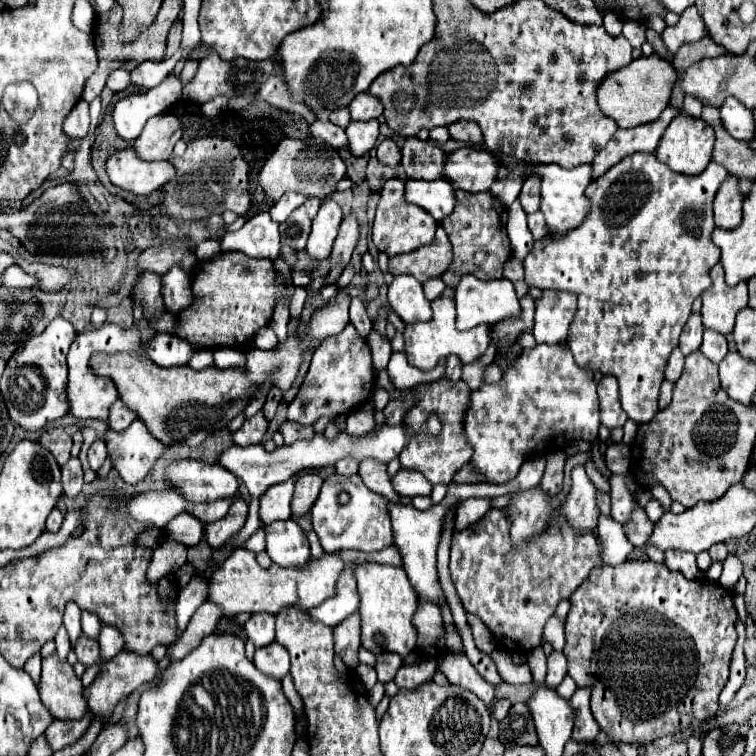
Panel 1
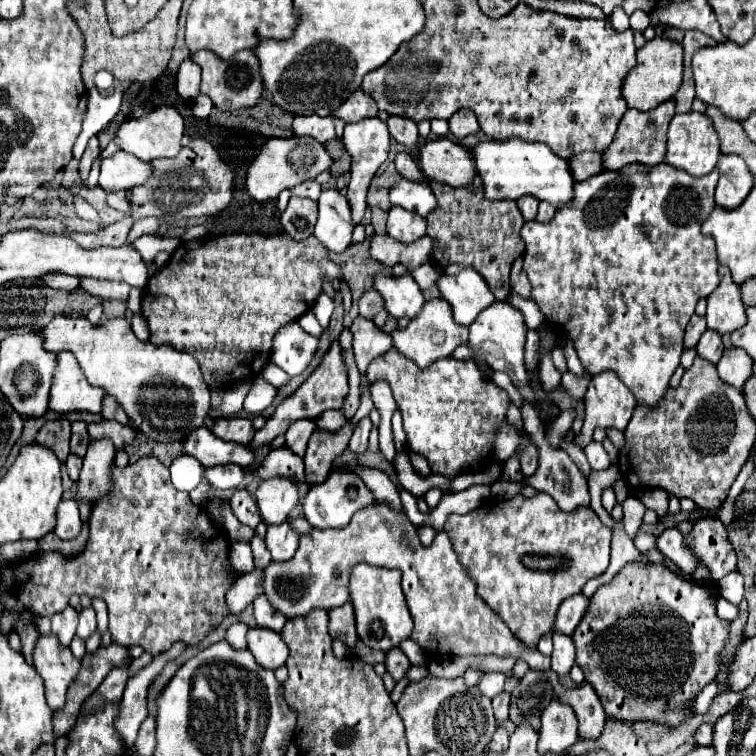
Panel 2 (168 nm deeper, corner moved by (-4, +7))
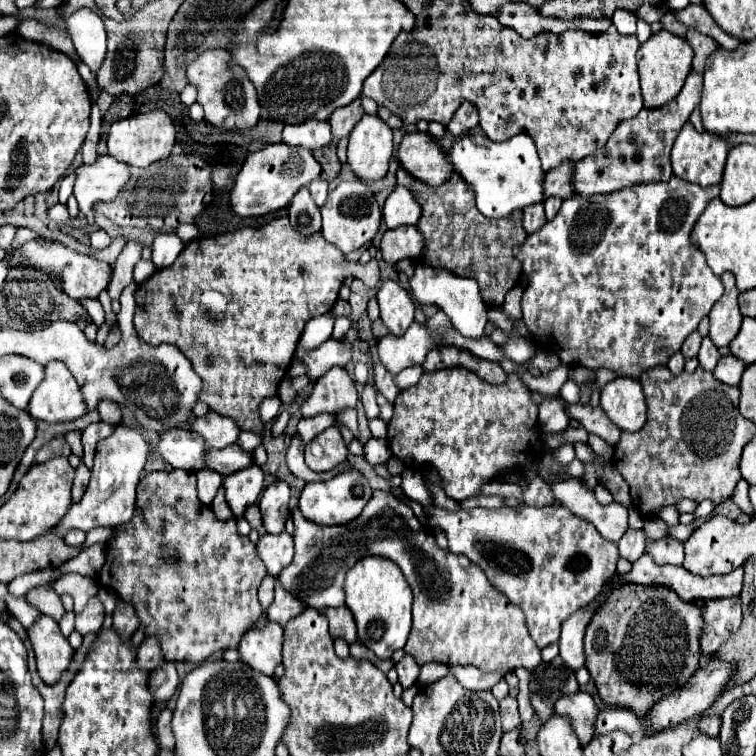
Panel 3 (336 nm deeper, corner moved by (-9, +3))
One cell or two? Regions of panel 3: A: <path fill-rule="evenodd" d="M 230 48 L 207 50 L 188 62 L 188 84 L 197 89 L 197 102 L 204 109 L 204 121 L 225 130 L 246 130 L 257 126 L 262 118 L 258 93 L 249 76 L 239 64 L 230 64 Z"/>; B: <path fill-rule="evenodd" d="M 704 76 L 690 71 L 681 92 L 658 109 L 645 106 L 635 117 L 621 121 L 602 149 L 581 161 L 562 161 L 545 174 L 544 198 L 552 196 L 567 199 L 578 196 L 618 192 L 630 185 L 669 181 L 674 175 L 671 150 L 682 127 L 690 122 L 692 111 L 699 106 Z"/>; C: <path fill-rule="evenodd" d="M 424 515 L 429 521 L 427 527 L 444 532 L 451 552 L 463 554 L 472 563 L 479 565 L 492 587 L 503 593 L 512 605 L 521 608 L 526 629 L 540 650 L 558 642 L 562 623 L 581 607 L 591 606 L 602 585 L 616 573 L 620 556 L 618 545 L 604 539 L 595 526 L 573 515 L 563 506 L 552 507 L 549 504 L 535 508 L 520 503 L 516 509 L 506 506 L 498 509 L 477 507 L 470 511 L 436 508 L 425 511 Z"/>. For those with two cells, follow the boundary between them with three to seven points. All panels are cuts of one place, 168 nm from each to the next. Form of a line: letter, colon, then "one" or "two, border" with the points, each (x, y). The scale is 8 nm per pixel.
A: one
B: two, border (576, 162), (573, 166), (573, 190), (576, 193)
C: one

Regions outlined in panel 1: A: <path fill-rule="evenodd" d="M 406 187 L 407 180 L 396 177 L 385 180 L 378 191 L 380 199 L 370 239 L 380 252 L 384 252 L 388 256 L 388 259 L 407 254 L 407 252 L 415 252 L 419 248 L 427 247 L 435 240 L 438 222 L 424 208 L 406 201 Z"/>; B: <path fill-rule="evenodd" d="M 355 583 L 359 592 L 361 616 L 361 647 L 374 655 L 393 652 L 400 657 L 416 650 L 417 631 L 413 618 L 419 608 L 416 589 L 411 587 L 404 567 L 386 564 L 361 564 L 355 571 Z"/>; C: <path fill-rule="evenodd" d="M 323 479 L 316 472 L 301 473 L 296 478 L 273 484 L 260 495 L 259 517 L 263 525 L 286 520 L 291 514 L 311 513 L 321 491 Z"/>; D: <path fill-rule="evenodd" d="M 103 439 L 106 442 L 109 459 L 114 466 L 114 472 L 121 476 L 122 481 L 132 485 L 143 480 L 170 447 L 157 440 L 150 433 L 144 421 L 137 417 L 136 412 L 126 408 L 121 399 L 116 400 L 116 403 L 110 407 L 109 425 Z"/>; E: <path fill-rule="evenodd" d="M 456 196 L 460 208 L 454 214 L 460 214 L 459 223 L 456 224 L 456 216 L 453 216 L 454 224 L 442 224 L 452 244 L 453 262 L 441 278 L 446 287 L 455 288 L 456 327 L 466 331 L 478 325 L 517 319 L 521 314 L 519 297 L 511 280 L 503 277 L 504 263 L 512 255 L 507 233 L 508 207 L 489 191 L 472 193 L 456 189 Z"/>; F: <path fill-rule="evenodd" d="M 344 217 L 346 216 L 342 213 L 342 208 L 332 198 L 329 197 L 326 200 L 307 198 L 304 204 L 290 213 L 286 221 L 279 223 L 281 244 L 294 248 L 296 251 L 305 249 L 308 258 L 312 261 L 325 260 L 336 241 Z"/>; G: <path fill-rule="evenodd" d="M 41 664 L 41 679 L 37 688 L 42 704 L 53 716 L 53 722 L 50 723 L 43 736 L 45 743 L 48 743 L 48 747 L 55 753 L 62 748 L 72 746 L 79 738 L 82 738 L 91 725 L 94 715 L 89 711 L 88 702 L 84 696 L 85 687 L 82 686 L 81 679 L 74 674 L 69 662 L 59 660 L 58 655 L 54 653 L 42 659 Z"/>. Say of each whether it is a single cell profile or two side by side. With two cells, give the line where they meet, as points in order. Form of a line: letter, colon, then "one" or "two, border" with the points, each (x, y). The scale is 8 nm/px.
A: one
B: one
C: two, border (295, 478), (290, 500), (291, 513)
D: two, border (137, 417), (119, 431), (108, 428)
E: two, border (502, 277), (483, 280), (472, 274), (467, 274), (455, 285), (455, 288)
F: two, border (323, 200), (312, 218), (305, 248)
G: two, border (88, 710), (79, 719), (53, 719)

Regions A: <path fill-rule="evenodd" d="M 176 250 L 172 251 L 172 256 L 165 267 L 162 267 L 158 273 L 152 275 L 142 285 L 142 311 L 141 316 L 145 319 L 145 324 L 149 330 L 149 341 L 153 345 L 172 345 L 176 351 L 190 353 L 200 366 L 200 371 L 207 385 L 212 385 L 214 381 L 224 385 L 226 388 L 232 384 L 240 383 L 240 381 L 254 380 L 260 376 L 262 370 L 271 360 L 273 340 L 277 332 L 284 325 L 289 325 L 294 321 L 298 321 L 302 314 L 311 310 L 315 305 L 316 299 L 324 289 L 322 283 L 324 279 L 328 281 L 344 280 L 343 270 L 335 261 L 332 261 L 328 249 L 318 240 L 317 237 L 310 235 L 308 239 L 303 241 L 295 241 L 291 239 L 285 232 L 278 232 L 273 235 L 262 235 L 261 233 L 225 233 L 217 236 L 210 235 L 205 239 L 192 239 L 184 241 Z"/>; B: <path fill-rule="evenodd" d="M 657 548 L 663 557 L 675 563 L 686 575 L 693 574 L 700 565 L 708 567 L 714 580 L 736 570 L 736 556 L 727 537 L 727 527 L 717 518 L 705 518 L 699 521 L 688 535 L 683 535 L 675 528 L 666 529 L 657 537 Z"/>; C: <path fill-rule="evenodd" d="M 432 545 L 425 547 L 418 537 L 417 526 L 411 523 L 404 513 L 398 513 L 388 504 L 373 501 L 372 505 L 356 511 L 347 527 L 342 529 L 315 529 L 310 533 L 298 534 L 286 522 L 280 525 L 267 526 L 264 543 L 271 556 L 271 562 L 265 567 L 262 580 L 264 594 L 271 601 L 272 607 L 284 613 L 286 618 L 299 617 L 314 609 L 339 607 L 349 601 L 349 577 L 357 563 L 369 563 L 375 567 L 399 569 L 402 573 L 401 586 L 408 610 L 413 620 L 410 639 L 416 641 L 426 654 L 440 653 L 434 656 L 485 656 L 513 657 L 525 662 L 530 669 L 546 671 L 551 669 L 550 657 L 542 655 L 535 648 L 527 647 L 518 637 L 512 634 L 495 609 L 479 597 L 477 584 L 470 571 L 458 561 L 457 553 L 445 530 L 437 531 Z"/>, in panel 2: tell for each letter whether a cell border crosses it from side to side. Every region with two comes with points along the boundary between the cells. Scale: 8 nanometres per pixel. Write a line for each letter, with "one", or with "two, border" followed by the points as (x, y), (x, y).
A: one
B: two, border (683, 535), (683, 546), (701, 564)
C: two, border (299, 534), (295, 552), (290, 558), (282, 561), (271, 561)

